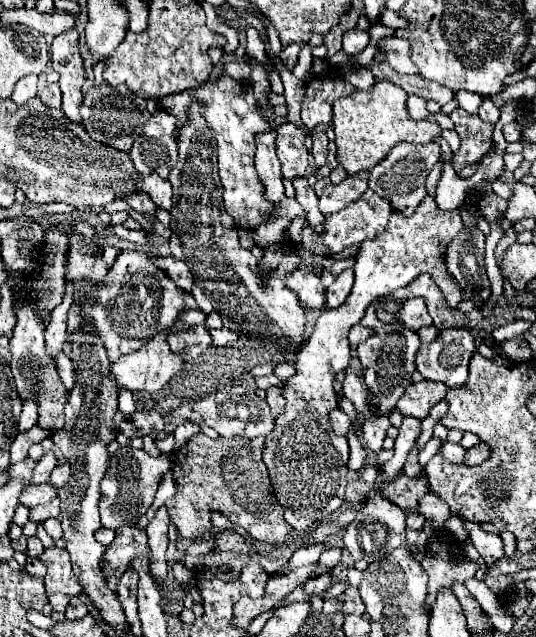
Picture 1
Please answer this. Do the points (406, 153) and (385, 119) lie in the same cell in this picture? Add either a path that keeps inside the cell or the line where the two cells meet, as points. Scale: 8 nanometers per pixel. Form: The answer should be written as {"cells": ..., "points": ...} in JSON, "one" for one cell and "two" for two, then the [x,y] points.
{"cells":"two","points":[[369,171],[376,164],[384,160],[390,153],[390,150],[400,142],[412,144],[433,142]]}

